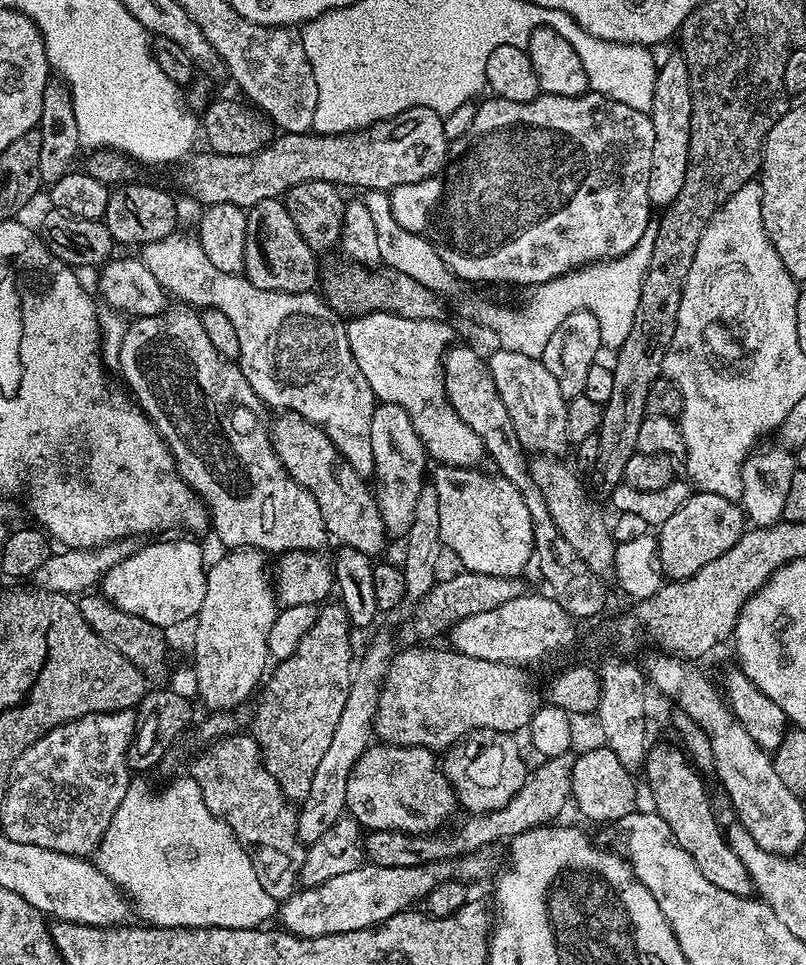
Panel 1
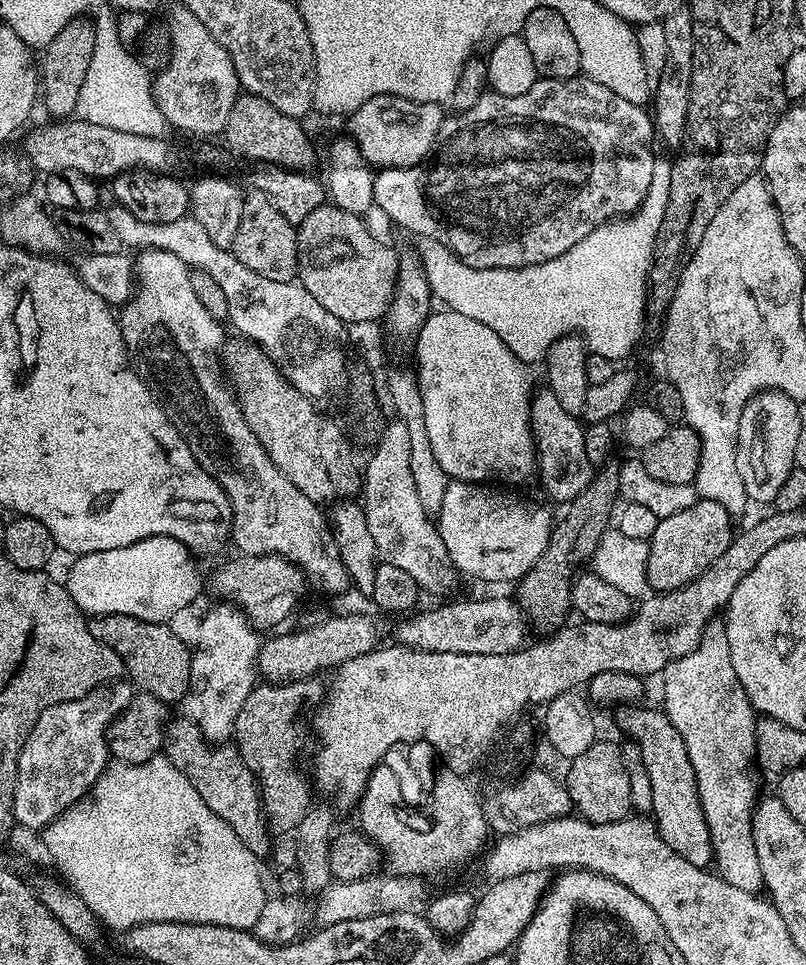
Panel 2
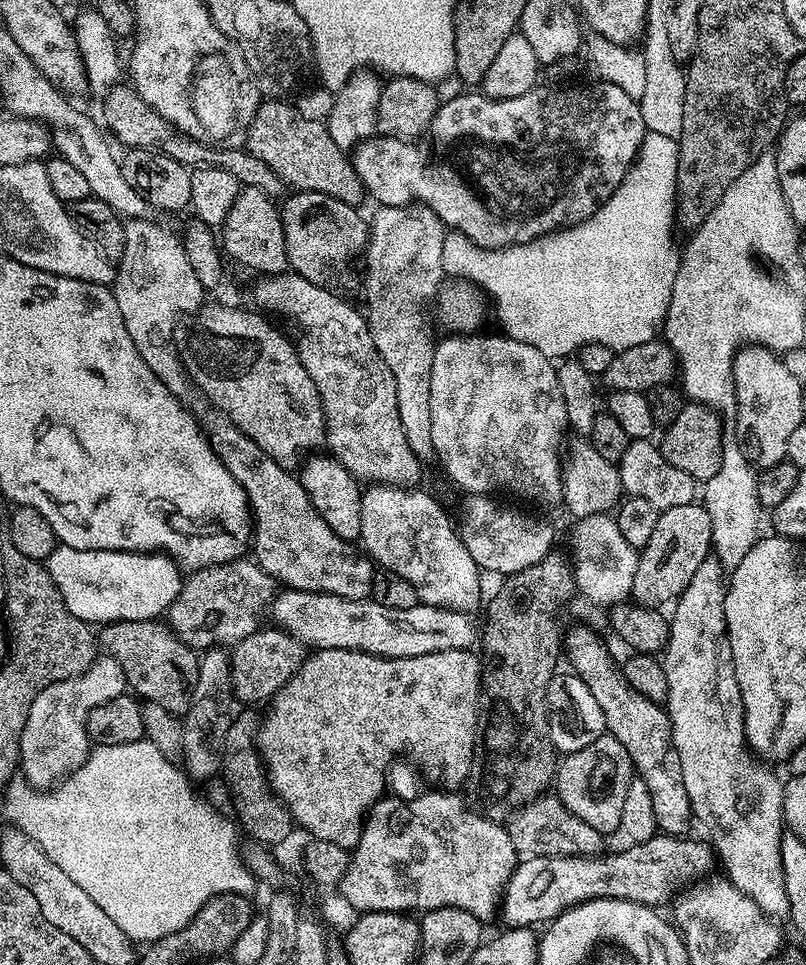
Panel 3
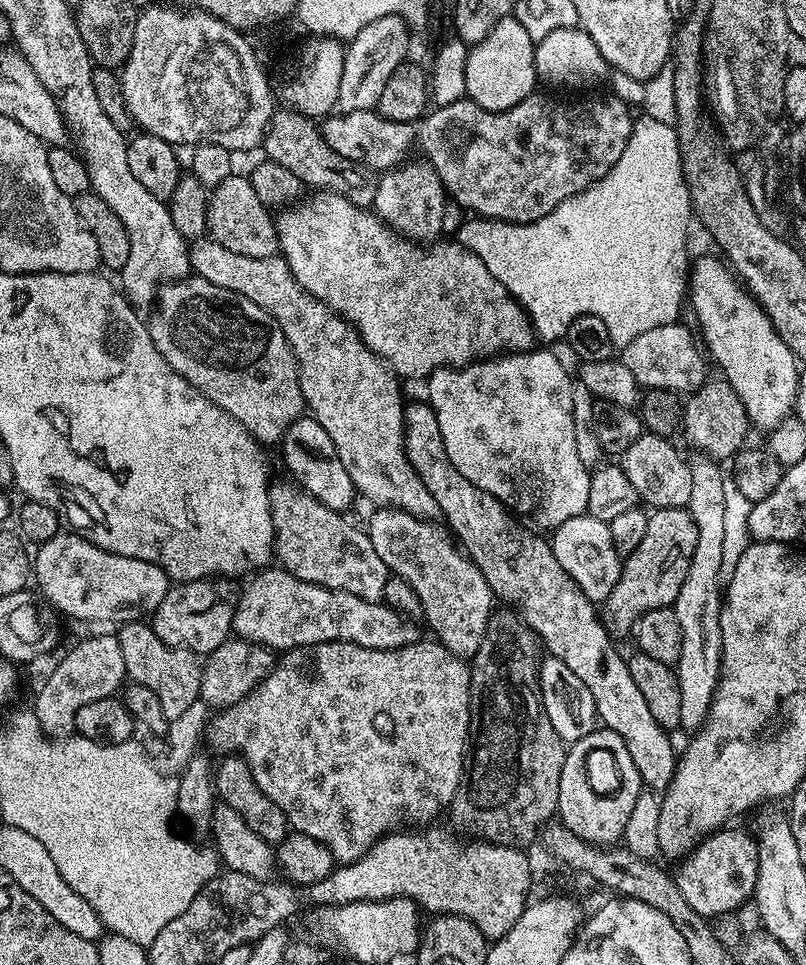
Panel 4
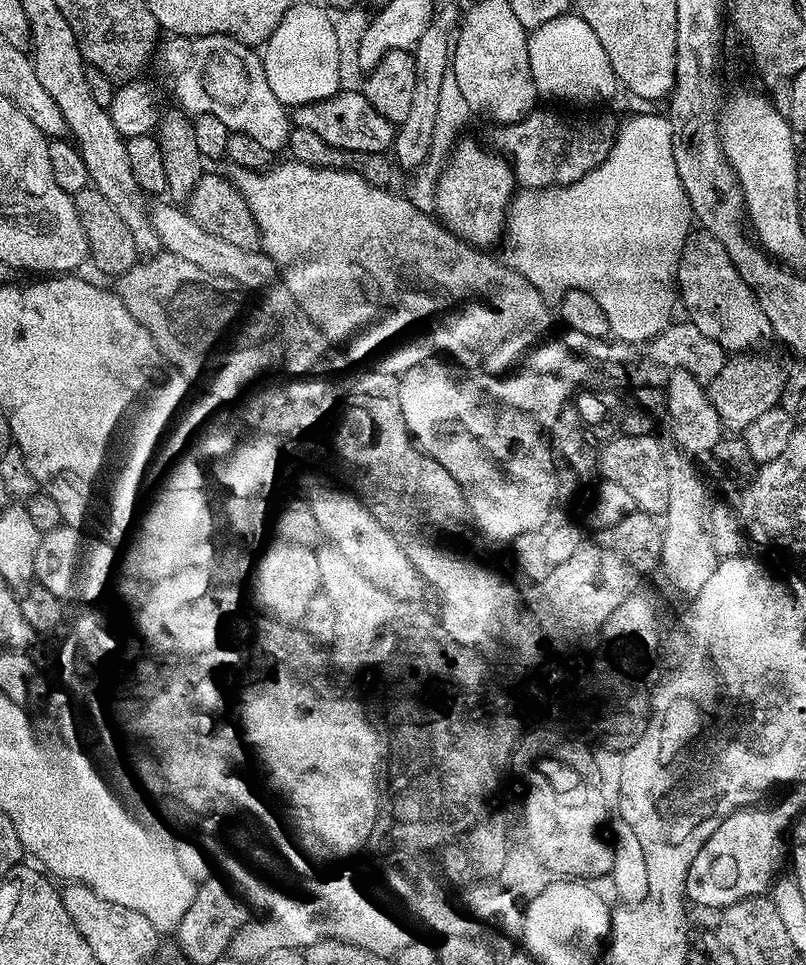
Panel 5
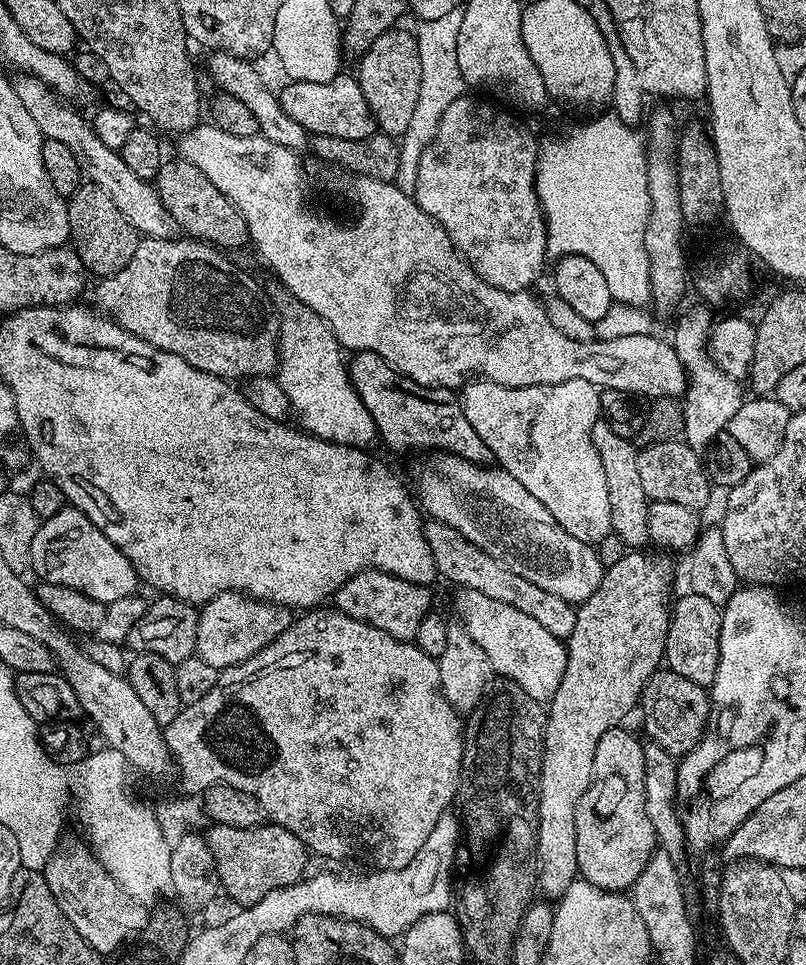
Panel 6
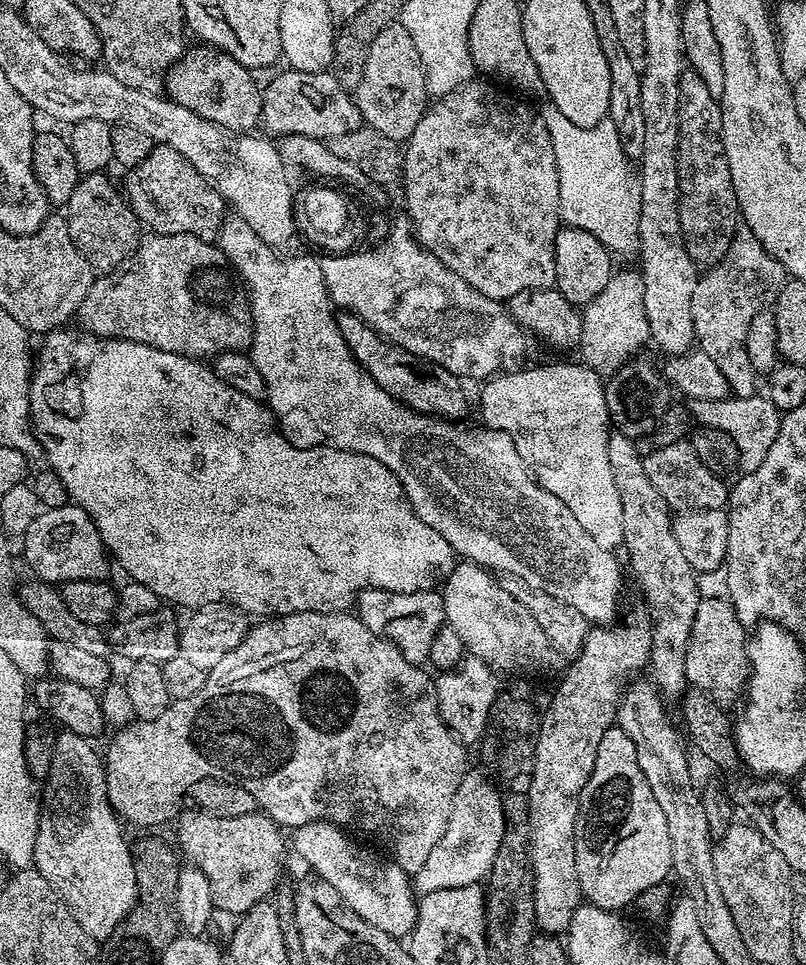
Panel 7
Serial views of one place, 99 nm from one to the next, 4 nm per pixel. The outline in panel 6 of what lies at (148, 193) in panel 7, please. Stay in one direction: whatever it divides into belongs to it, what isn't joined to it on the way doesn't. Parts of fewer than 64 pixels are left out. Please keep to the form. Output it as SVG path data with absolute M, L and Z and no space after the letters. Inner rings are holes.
M182 158L175 159L165 159L161 164L154 187L162 206L166 206L170 218L174 218L177 229L185 237L202 240L217 250L247 245L248 227L240 211L224 197L218 186L214 186L214 182L210 182L210 178L206 178L206 174L202 174L202 170L198 170L198 166Z

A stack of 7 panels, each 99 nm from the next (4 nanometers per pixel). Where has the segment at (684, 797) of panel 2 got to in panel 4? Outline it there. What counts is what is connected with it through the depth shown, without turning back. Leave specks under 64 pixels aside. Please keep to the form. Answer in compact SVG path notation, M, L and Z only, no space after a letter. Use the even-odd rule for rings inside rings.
M409 403L404 409L404 452L408 456L408 461L426 482L426 490L434 494L434 502L438 502L443 523L448 523L452 527L451 535L458 541L459 547L463 549L469 560L478 566L482 578L490 586L493 597L500 600L501 605L511 606L518 613L524 623L535 630L548 656L558 658L586 682L590 694L594 694L594 706L599 723L608 728L622 742L626 742L626 750L630 750L630 758L634 758L634 770L638 770L641 781L649 789L663 790L674 778L674 770L678 759L678 748L672 745L669 733L658 722L654 720L654 714L650 714L650 706L646 706L646 698L638 691L638 685L634 683L634 678L630 678L627 659L618 649L612 645L612 640L608 637L610 628L607 623L596 613L597 605L562 570L558 563L558 558L554 558L554 550L547 539L535 536L532 532L523 532L518 525L512 524L509 509L501 504L498 498L491 496L486 490L474 486L462 474L458 474L456 467L450 462L446 454L446 446L442 442L442 434L438 430L438 418L436 411L432 409L431 403L424 404Z

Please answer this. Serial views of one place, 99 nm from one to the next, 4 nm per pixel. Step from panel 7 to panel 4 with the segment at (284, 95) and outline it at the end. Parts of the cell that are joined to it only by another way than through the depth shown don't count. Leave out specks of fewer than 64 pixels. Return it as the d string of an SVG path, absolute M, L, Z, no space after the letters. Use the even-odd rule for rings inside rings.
M358 110L329 115L323 121L322 131L331 151L337 152L342 158L363 164L377 174L383 174L405 163L409 155L407 152L416 140L416 127L412 122L398 122L381 116L376 110Z

